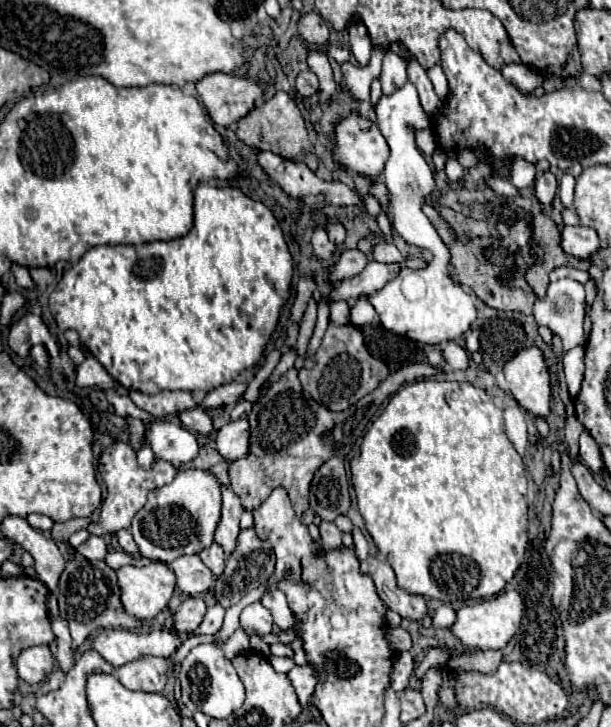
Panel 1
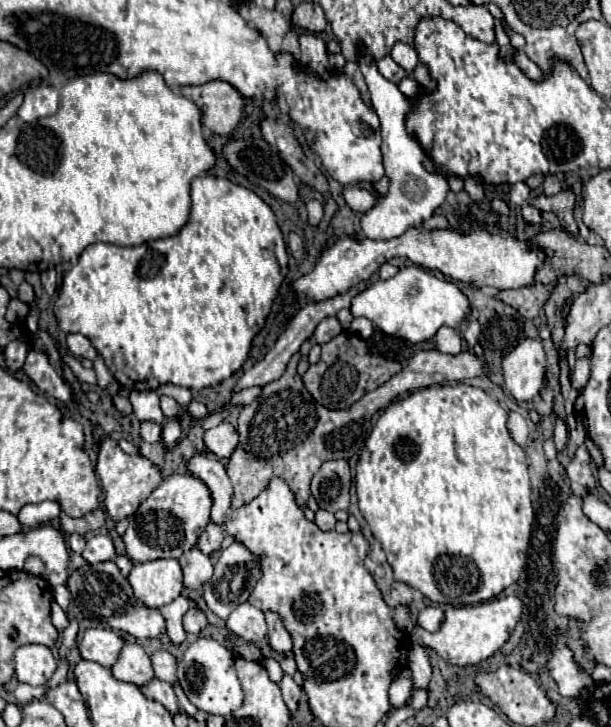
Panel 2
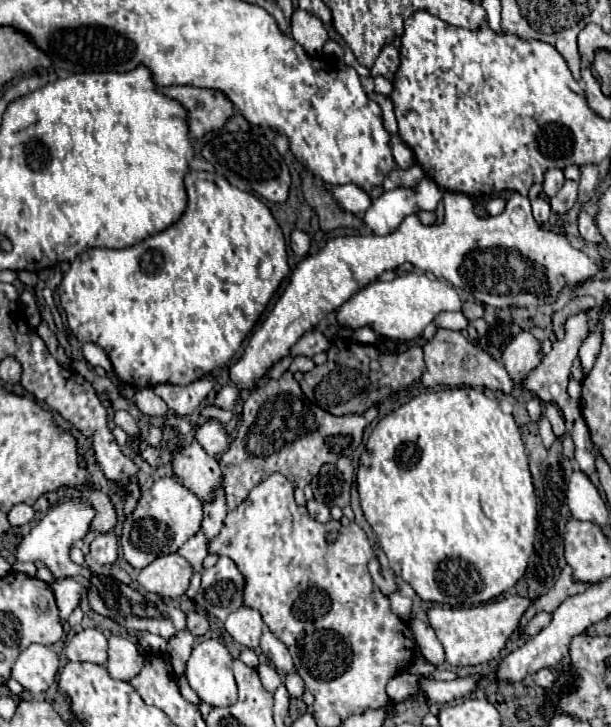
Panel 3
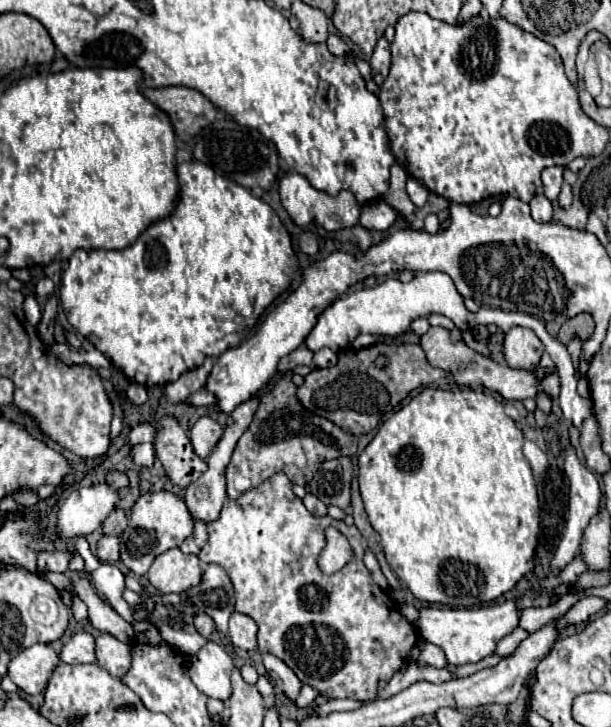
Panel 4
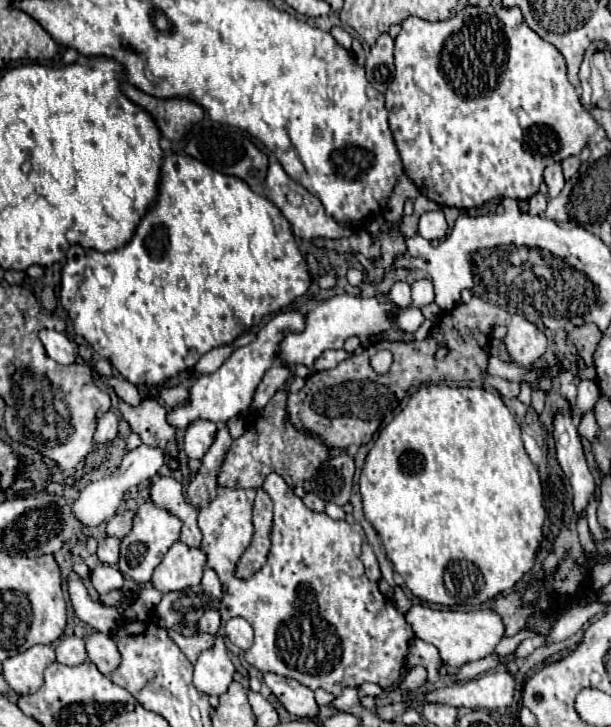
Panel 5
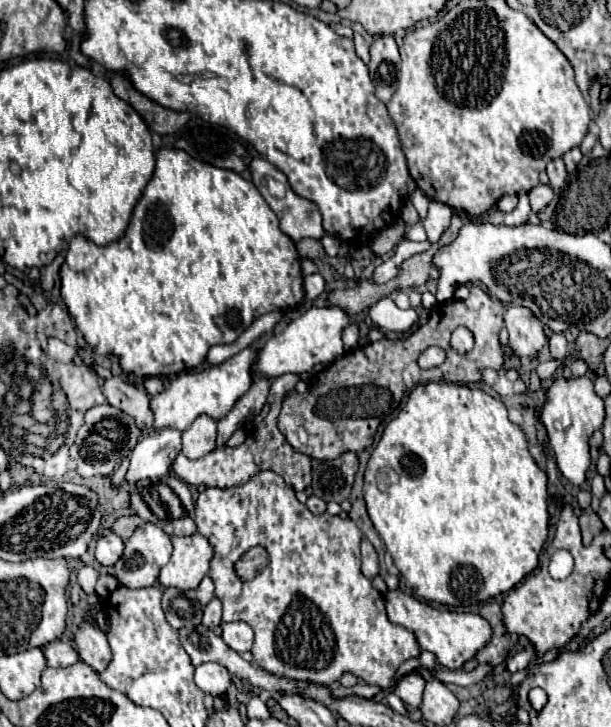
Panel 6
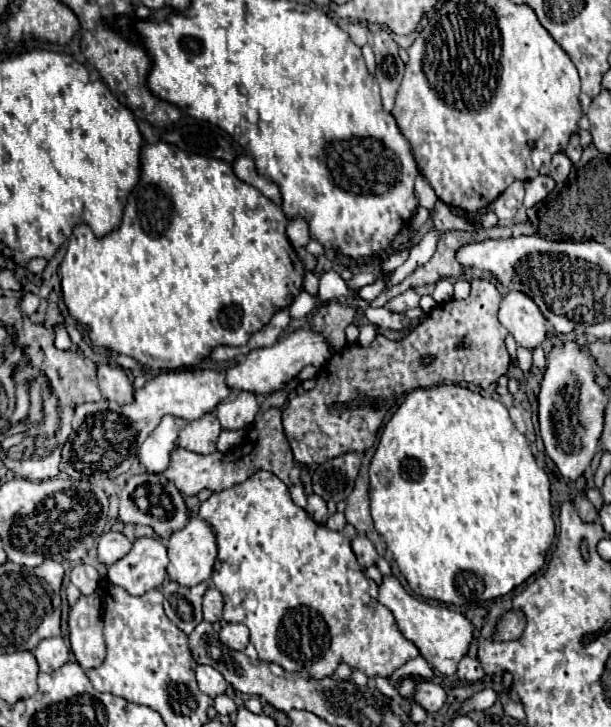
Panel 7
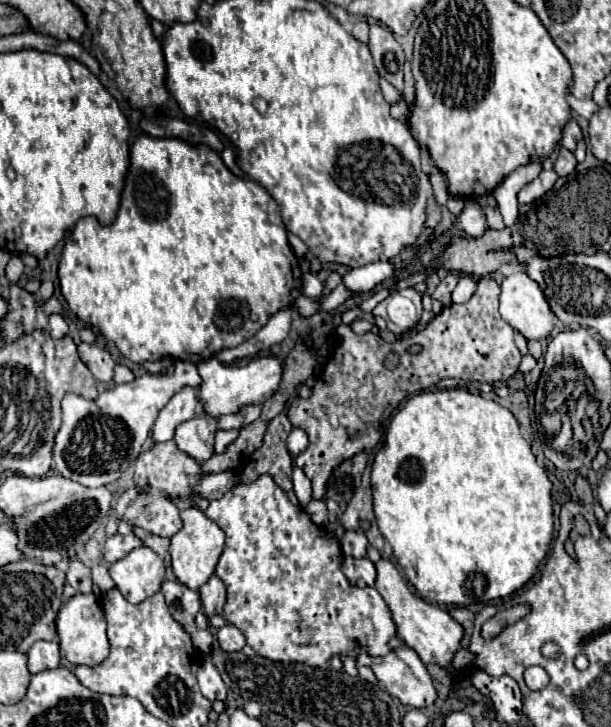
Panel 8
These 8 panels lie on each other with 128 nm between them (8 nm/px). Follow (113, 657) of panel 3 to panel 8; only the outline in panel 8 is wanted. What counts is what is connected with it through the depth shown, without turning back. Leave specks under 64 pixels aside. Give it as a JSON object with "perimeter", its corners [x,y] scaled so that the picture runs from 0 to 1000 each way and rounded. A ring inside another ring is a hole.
{"perimeter":[[[124,817],[111,828],[105,828],[105,834],[95,839],[92,847],[92,867],[98,897],[118,916],[128,913],[160,916],[180,900],[180,883],[173,875],[173,850],[154,817]]]}

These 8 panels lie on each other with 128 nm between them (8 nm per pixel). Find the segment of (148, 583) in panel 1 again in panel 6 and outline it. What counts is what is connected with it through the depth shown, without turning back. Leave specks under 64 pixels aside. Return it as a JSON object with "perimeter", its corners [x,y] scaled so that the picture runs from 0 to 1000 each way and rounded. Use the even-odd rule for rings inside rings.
{"perimeter":[[[327,732],[311,737],[282,737],[282,748],[282,768],[265,781],[259,801],[272,809],[285,806],[295,812],[314,812],[340,790],[350,757]]]}

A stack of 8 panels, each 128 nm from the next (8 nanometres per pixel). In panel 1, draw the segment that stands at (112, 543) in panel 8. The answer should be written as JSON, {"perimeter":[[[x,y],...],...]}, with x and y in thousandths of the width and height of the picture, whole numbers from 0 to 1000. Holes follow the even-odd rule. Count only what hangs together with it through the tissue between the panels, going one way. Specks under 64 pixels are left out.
{"perimeter":[[[147,737],[137,748],[124,754],[124,759],[144,770],[170,770],[177,762],[177,751],[167,737]]]}

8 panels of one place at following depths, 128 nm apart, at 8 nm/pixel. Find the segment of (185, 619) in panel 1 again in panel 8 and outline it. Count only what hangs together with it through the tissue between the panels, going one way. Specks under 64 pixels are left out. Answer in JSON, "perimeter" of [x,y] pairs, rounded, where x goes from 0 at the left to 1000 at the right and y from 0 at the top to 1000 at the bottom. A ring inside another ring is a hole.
{"perimeter":[[[354,790],[334,806],[327,806],[324,814],[327,814],[331,834],[340,847],[363,845],[363,836],[370,828],[370,803]]]}

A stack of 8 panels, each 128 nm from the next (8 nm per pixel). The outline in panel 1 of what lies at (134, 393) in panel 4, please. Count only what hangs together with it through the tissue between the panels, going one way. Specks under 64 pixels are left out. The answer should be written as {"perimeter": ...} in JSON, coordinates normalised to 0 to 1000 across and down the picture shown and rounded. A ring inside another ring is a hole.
{"perimeter":[[[327,561],[291,567],[291,578],[311,594],[324,594],[324,597],[334,597],[334,600],[347,594],[347,578],[344,578],[344,572],[334,564],[327,564]]]}

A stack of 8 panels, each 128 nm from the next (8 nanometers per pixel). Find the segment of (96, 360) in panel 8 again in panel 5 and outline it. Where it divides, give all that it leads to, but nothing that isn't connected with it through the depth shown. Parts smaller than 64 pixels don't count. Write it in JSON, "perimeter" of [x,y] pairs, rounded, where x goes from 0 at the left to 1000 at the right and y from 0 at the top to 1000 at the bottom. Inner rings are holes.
{"perimeter":[[[190,547],[190,553],[200,575],[213,583],[216,594],[223,594],[242,613],[265,613],[265,619],[272,619],[272,624],[282,630],[278,641],[288,644],[288,591],[272,580],[272,561],[262,558],[252,547],[236,547],[226,558],[213,558],[196,547]]]}

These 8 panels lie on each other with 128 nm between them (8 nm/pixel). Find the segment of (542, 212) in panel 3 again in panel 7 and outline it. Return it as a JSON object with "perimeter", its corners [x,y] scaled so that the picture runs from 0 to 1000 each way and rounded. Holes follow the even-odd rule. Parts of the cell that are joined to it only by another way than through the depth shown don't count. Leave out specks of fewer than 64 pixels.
{"perimeter":[[[877,242],[871,248],[861,248],[861,270],[858,270],[858,283],[867,286],[890,275],[900,264],[907,261],[907,248],[900,242]]]}

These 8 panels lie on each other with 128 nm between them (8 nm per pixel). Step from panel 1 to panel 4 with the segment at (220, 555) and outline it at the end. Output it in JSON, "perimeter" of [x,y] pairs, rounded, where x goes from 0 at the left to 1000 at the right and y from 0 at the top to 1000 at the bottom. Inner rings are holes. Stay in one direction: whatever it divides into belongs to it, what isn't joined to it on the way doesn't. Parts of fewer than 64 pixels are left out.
{"perimeter":[[[370,586],[360,608],[347,619],[347,624],[337,630],[340,646],[304,671],[301,691],[318,713],[327,713],[334,718],[357,713],[357,702],[370,688],[367,649],[370,649],[370,641],[376,638],[376,627],[393,600],[396,600],[396,591],[383,591],[383,586]]]}

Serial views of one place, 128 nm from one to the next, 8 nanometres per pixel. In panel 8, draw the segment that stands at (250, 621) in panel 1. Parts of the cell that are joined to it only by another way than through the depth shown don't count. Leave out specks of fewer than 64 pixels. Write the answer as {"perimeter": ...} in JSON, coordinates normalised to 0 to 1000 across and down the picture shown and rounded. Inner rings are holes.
{"perimeter":[[[367,858],[357,872],[357,889],[367,894],[367,897],[393,897],[399,891],[399,878],[396,878],[396,869],[386,864],[386,861],[376,861],[376,858]]]}

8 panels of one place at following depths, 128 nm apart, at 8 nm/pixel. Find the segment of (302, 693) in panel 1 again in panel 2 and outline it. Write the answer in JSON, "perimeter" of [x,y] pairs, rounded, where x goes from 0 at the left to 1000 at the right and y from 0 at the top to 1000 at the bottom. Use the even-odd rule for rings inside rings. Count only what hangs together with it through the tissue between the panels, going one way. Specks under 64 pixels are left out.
{"perimeter":[[[465,930],[465,933],[458,935],[458,949],[462,949],[462,960],[465,960],[468,971],[471,971],[471,974],[488,974],[488,963],[491,963],[494,946],[481,938],[481,933]]]}

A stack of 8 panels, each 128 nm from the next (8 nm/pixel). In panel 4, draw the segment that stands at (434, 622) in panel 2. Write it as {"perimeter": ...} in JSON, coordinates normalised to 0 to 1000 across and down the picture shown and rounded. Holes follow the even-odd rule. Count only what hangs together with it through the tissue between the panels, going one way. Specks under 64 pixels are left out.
{"perimeter":[[[694,880],[694,891],[687,897],[687,905],[684,905],[684,913],[687,916],[707,916],[707,919],[730,919],[733,911],[730,911],[730,902],[723,900],[723,894],[704,883]]]}

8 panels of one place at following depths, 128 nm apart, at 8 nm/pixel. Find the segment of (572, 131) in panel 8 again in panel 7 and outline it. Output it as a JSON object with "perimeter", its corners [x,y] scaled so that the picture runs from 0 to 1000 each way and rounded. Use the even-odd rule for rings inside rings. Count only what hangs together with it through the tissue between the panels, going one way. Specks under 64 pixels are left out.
{"perimeter":[[[936,184],[933,195],[930,195],[930,204],[926,204],[926,212],[930,212],[930,217],[933,217],[936,223],[946,223],[946,220],[949,220],[953,204],[949,204],[949,198],[946,198],[946,184]]]}

